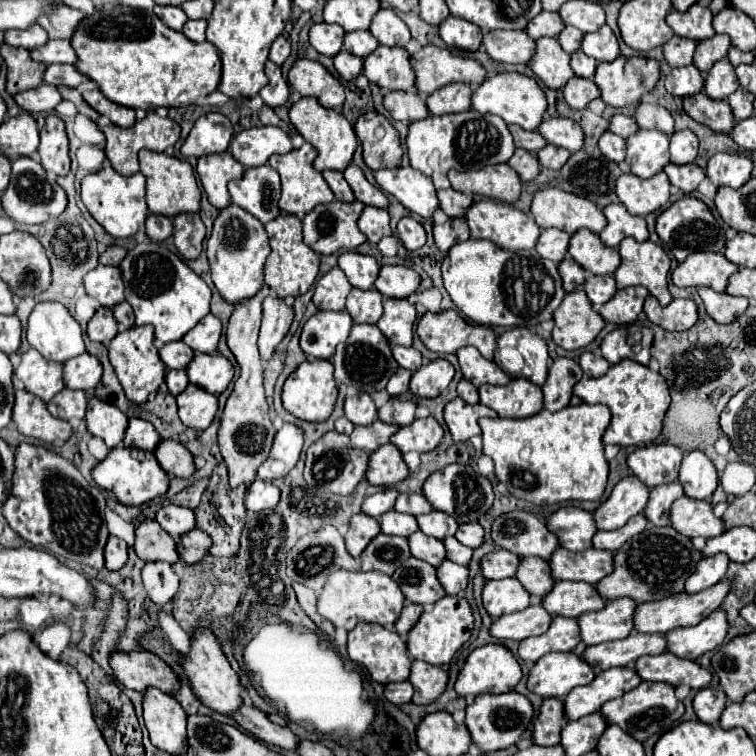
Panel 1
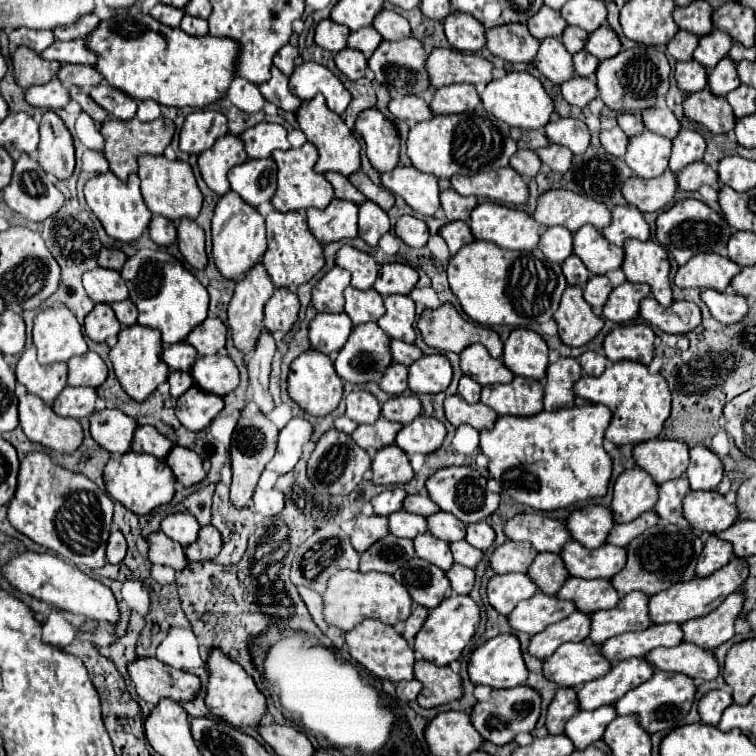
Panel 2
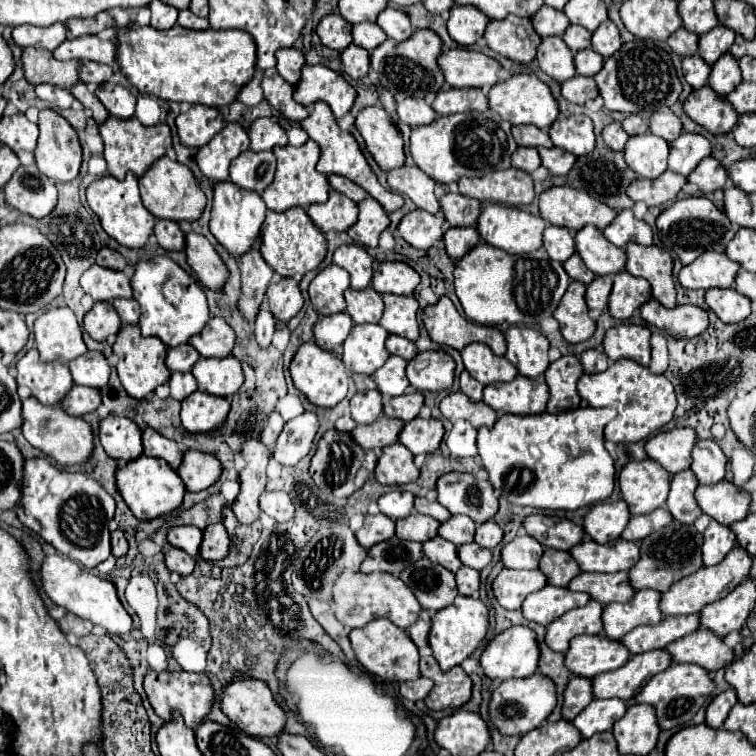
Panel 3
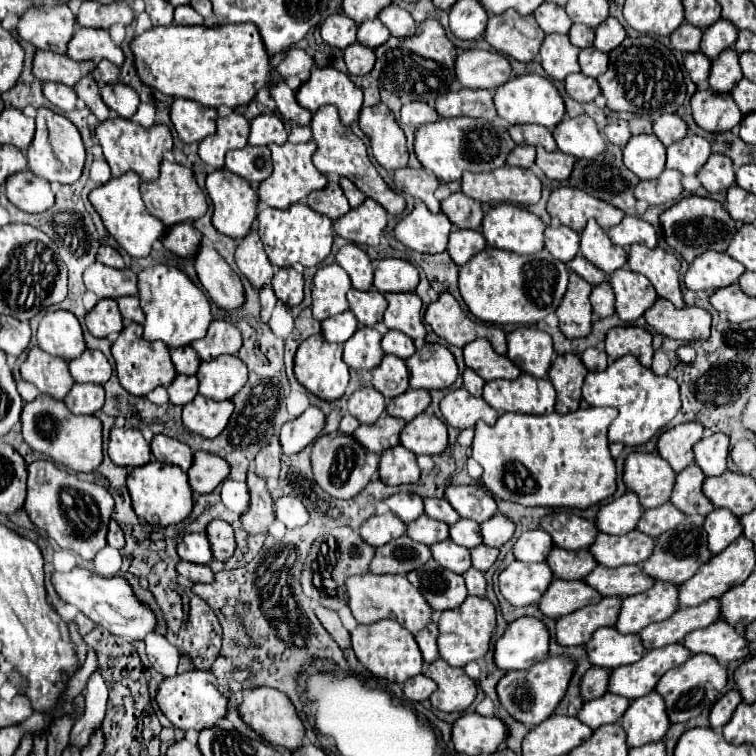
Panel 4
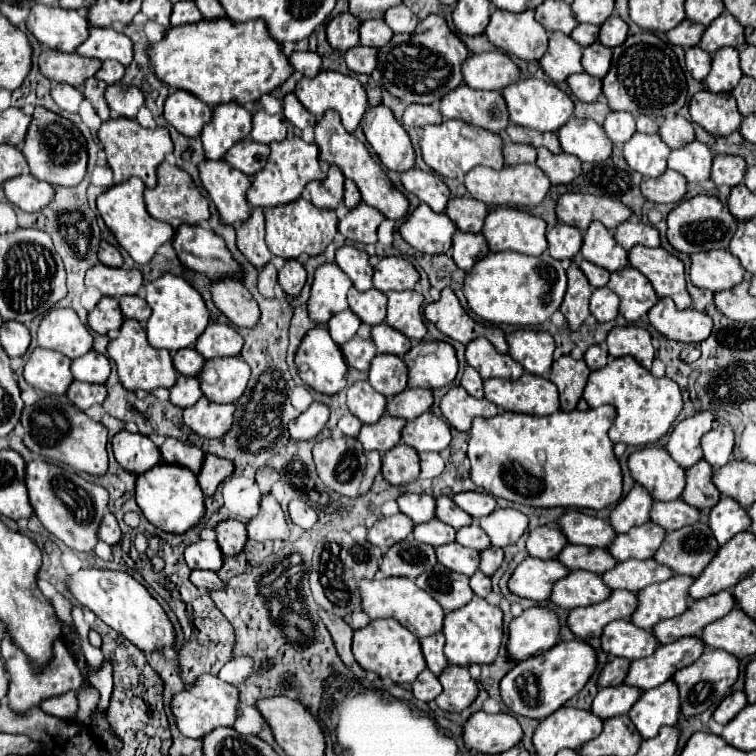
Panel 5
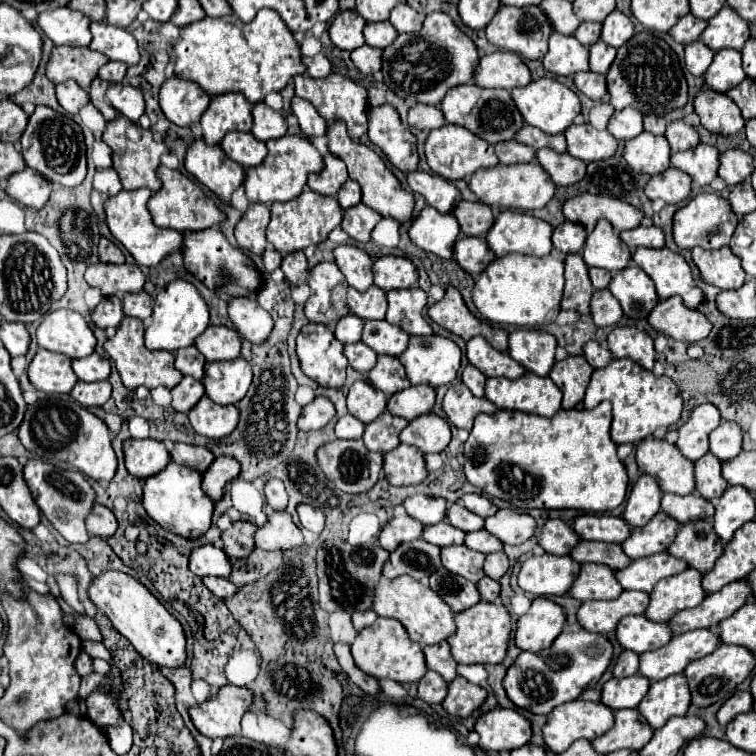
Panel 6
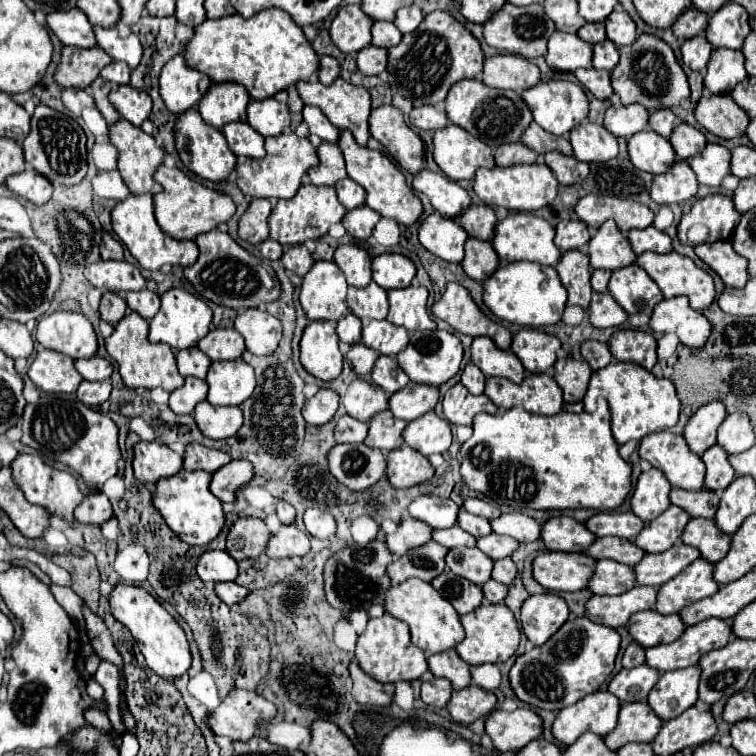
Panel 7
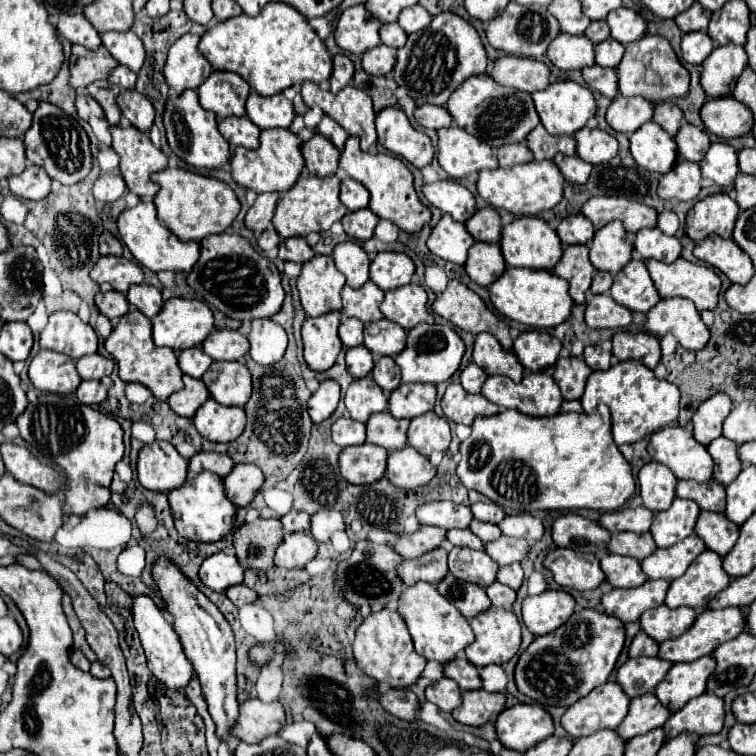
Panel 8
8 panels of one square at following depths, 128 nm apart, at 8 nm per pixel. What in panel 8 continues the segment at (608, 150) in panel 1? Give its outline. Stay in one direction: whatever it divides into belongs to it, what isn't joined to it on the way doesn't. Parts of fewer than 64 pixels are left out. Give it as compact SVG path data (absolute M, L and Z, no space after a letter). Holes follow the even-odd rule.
M640 96L618 98L618 100L612 100L612 104L608 106L606 122L610 124L612 130L630 136L642 124L652 120L652 110L654 106L648 100L642 100Z

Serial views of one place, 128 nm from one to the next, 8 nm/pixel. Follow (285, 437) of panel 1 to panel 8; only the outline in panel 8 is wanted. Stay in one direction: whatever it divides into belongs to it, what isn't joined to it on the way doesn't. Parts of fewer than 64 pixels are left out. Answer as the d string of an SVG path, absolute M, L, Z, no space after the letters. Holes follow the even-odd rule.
M324 380L320 382L320 388L310 396L308 400L308 414L314 424L324 422L326 418L332 416L340 400L340 386L334 380Z

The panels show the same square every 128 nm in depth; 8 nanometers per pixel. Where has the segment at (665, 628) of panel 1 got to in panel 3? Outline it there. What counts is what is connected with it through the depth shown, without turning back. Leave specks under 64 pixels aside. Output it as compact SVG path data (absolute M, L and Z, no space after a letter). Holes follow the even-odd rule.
M732 548L726 556L726 560L722 560L722 564L718 566L710 566L710 568L700 568L698 572L678 580L676 584L670 586L670 590L666 590L660 596L660 612L664 616L688 616L688 614L698 614L704 606L724 598L730 590L734 590L740 582L748 580L750 574L750 566L752 566L752 558L748 552L742 552L742 548Z

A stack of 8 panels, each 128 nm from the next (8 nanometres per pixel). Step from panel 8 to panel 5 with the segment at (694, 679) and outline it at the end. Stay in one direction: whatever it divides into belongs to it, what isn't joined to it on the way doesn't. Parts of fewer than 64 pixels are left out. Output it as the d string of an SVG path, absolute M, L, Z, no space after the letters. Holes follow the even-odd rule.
M668 680L666 684L646 690L628 712L642 740L658 734L662 726L676 726L678 714L678 688Z

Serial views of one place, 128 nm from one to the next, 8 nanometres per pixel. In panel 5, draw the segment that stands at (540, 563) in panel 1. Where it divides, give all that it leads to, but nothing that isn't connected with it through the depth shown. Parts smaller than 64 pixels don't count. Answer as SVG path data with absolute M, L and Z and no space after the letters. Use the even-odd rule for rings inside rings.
M564 546L558 554L558 560L570 570L588 570L594 574L602 574L610 568L614 568L612 556L604 548L582 548L582 546Z

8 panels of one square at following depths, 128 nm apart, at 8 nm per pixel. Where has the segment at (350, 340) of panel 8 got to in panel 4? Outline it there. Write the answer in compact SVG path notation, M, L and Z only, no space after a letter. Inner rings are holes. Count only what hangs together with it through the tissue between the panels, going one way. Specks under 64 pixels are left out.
M342 312L322 320L322 338L328 342L346 342L358 328L352 312Z

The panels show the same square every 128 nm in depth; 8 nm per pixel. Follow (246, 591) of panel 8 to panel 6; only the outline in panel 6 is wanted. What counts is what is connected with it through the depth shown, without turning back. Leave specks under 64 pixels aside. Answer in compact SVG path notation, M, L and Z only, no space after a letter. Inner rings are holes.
M204 576L202 578L204 586L214 592L214 596L218 598L226 598L226 596L232 596L232 592L236 592L236 586L228 580L228 578L216 578L216 576Z

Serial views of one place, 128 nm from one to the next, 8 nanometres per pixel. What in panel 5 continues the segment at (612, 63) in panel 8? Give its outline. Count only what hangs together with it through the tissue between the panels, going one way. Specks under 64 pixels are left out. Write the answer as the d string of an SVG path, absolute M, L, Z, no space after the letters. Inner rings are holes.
M598 42L586 46L584 52L582 52L584 72L588 72L590 76L596 76L596 78L606 76L608 68L610 68L610 60L612 60L612 50L598 44Z

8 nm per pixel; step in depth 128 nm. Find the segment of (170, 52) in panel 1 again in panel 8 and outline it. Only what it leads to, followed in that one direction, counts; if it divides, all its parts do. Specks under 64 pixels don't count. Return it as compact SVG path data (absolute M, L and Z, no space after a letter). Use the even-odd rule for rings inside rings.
M278 2L266 4L256 18L240 14L234 16L234 20L224 20L208 28L200 38L198 52L212 64L214 70L240 74L260 96L274 96L284 88L306 80L320 84L328 80L332 60L308 20L298 16L298 12L290 6Z

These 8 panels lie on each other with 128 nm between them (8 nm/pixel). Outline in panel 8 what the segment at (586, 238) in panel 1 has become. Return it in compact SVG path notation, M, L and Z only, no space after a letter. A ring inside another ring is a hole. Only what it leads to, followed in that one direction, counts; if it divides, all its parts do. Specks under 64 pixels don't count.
M614 220L600 228L590 242L590 262L596 270L618 274L632 260L632 236Z

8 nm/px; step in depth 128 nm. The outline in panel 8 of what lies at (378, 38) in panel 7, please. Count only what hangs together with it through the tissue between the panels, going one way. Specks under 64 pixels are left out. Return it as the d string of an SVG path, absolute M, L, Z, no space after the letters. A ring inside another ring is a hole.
M382 24L380 42L392 48L402 48L402 44L406 44L406 32L398 24Z

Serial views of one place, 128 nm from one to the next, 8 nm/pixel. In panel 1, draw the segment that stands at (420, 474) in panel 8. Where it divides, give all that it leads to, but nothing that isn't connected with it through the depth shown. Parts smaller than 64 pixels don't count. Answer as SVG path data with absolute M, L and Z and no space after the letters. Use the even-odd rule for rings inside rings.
M384 444L374 454L370 454L370 464L366 470L366 480L372 486L391 487L408 476L408 466L394 444Z

